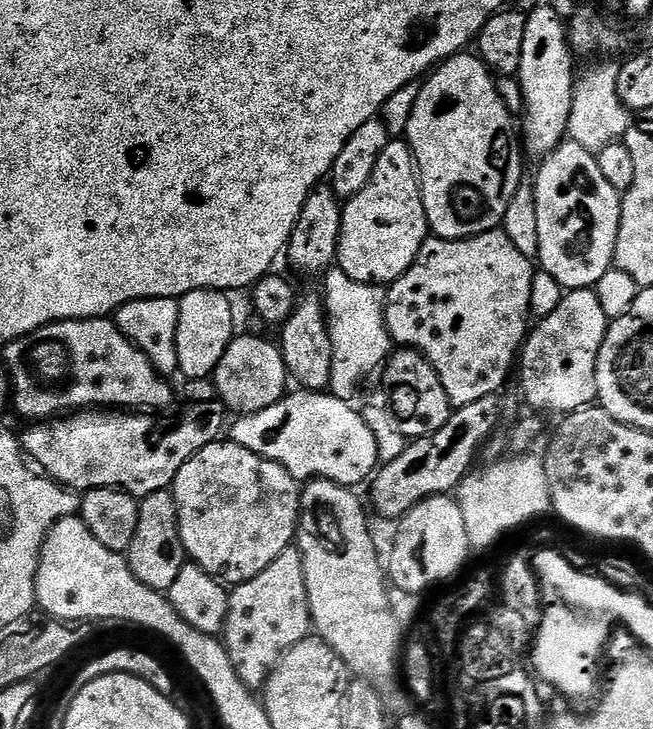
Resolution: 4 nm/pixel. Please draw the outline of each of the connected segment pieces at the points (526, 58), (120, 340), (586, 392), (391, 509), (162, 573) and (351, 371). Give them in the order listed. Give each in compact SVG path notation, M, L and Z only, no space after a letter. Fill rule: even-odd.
M540 4L533 12L527 13L528 21L526 22L526 39L522 42L522 66L520 67L520 74L518 77L518 83L520 83L520 96L524 99L524 132L522 128L522 148L525 153L528 152L535 158L543 158L549 156L552 151L559 145L564 143L568 135L568 123L570 122L570 106L572 105L572 85L574 83L574 72L572 76L572 60L574 61L574 53L568 42L568 35L566 33L566 24L560 16L551 8L548 4Z
M108 318L98 320L59 320L56 324L48 324L45 328L39 328L37 332L31 332L14 342L10 342L2 349L2 356L4 356L4 360L2 360L3 367L8 369L11 407L14 409L14 412L16 408L17 414L25 416L25 421L28 422L47 422L59 417L61 414L71 414L81 410L152 410L148 408L168 408L172 404L174 388L168 385L169 381L156 371L156 367L148 361L146 354L142 354L142 350L138 350L132 345L117 330L115 323Z
M574 288L564 294L556 309L529 331L518 353L520 388L525 402L540 412L559 414L589 407L596 400L598 350L606 338L609 323L593 289Z
M499 395L478 398L478 402L459 405L446 424L432 436L413 439L407 445L409 448L402 449L400 456L394 457L388 465L385 463L371 481L372 504L377 514L396 522L426 498L455 493L465 476L473 471L476 451L495 430L500 416L502 400Z
M171 491L155 492L154 494L143 497L139 501L137 512L138 522L135 527L133 540L130 542L126 551L128 565L134 575L145 586L153 588L155 592L167 593L168 588L174 586L174 578L178 578L178 574L182 571L186 563L186 553L182 546L180 527L178 526L178 510L176 509L176 503L174 502Z
M338 266L328 269L322 291L322 303L326 309L332 361L327 391L339 400L355 401L360 383L372 371L383 369L394 352L392 335L388 333L384 314L385 289L379 284L354 282Z

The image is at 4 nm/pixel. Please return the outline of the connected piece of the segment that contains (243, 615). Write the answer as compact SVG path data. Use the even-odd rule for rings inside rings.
M289 546L254 578L231 589L228 617L224 623L222 643L242 682L249 690L263 689L268 675L298 642L309 639L313 631L312 615L308 609L306 578L302 574L300 549Z

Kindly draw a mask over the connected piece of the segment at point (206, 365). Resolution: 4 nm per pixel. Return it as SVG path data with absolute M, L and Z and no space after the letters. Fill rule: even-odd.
M203 288L179 297L176 341L178 342L178 372L179 375L182 374L184 380L211 377L216 371L218 362L222 362L222 354L226 354L226 346L234 339L232 304L224 296L227 295L223 291Z

